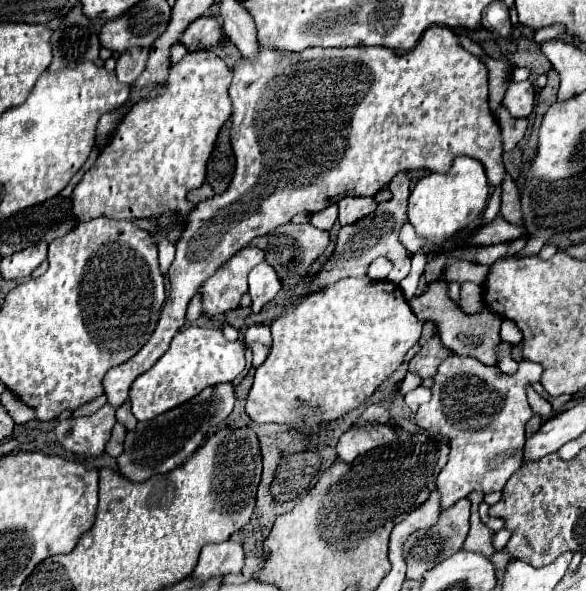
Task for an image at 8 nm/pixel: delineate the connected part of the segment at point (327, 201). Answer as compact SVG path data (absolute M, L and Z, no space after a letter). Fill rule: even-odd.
M434 25L426 29L424 37L410 51L386 47L308 47L292 53L260 45L258 55L252 59L242 57L232 73L234 79L228 91L232 99L230 145L236 157L234 177L222 195L198 203L188 215L188 229L184 229L184 237L176 245L176 259L168 271L170 295L154 333L132 359L104 375L104 395L112 407L120 407L128 399L132 381L168 351L172 337L186 323L184 313L192 293L198 293L202 283L254 237L290 223L296 213L318 213L342 197L372 197L398 173L446 173L456 155L478 159L492 185L500 185L504 179L502 137L488 109L488 69L458 43L448 27Z

